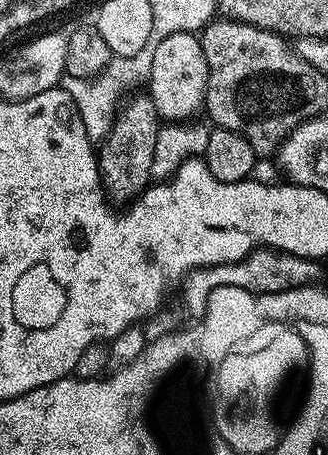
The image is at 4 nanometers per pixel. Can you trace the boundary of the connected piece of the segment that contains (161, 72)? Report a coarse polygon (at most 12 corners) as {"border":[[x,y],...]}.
{"border":[[187,32],[152,48],[147,83],[162,120],[196,116],[208,64]]}

